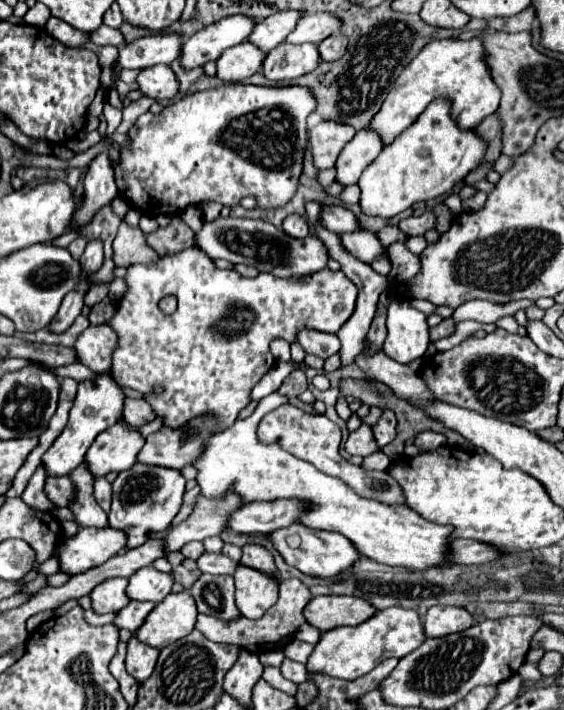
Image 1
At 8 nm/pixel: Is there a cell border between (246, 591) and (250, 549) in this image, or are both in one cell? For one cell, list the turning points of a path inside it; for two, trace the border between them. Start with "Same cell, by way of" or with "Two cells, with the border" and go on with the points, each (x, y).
Two cells, with the border (238, 564), (243, 564), (243, 566), (247, 568), (259, 569), (259, 572), (264, 572), (267, 576), (272, 576), (276, 581), (279, 581)

